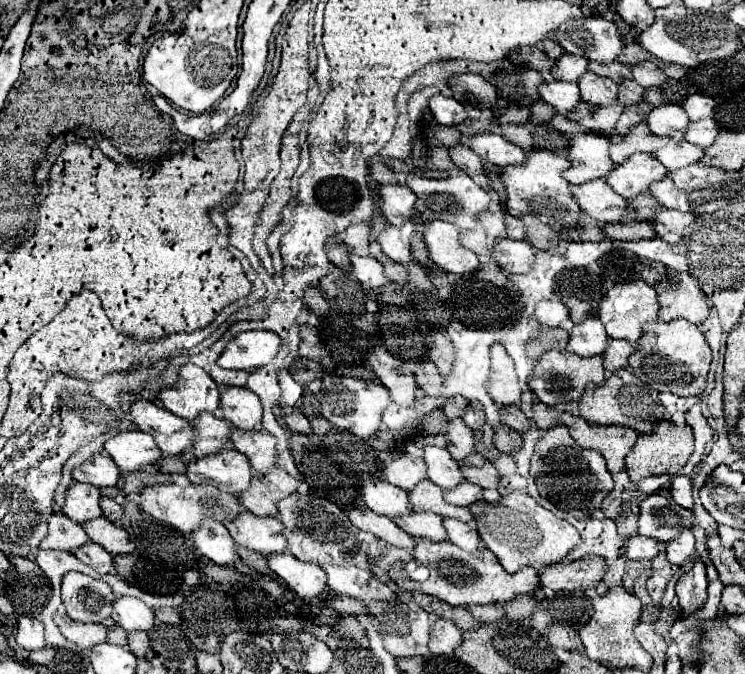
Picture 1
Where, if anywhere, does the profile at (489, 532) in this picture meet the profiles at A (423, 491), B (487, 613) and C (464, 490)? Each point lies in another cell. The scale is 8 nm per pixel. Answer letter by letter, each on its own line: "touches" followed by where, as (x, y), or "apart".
A: touches (472, 513)
B: apart
C: touches (474, 502)

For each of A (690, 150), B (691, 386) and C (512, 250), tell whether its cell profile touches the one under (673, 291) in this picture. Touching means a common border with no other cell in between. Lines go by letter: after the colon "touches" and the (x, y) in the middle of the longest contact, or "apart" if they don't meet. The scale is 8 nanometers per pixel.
A: apart
B: touches (679, 319)
C: apart

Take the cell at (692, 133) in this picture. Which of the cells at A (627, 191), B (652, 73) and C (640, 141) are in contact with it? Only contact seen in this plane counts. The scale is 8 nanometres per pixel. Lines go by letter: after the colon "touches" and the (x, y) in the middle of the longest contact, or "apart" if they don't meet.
A: apart
B: apart
C: apart

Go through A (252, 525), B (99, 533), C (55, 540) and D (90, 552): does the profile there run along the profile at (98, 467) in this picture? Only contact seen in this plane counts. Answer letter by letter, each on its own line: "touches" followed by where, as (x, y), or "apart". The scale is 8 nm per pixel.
A: apart
B: apart
C: apart
D: apart

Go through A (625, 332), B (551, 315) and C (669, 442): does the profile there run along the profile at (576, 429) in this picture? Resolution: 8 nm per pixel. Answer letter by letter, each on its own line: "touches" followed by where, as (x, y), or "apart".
A: apart
B: apart
C: touches (629, 452)

